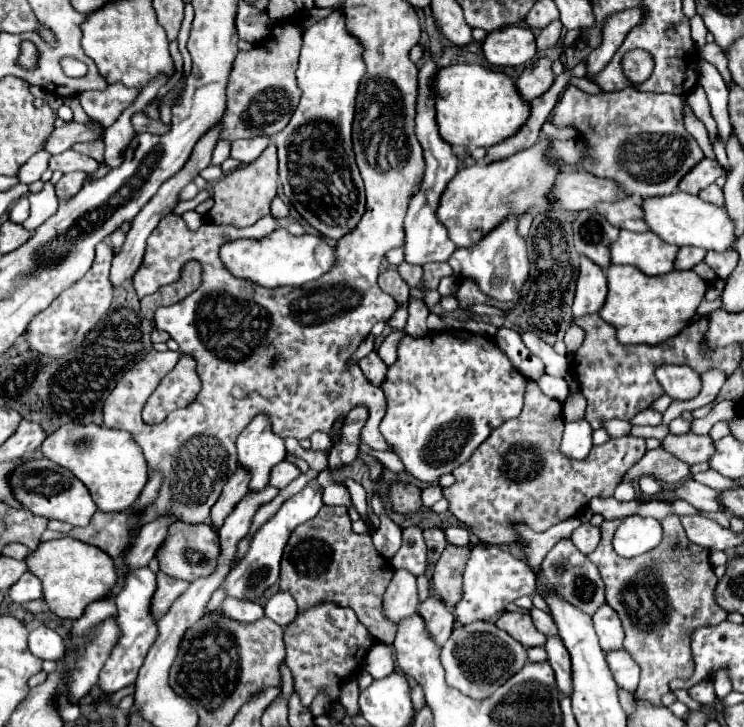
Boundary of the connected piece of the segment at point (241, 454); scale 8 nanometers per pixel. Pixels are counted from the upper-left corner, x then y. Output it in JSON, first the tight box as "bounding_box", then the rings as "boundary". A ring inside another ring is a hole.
{"bounding_box":[236,414,284,490],"boundary":[[[260,414],[256,416],[236,440],[238,462],[250,470],[250,490],[262,490],[268,486],[270,468],[284,460],[284,440],[272,432],[270,420]]]}

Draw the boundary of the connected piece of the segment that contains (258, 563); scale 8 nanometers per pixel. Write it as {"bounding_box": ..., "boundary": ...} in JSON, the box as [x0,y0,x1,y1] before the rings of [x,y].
{"bounding_box":[224,488,324,600],"boundary":[[[304,488],[302,492],[294,494],[292,498],[288,498],[282,508],[276,512],[276,516],[272,516],[254,536],[248,554],[240,560],[240,564],[226,576],[224,580],[224,588],[228,590],[228,596],[240,598],[240,600],[258,600],[258,596],[270,588],[276,580],[278,580],[278,572],[280,572],[280,560],[282,560],[282,552],[284,546],[292,534],[292,530],[298,524],[304,524],[308,520],[312,520],[320,508],[324,506],[322,502],[322,492],[314,490],[314,488]]]}

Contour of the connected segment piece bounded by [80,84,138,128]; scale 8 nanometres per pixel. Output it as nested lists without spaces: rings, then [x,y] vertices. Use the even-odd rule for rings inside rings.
[[[114,84],[114,86],[108,86],[104,92],[80,94],[80,104],[90,118],[94,118],[96,122],[106,122],[106,128],[108,128],[134,102],[136,96],[138,96],[136,88]]]

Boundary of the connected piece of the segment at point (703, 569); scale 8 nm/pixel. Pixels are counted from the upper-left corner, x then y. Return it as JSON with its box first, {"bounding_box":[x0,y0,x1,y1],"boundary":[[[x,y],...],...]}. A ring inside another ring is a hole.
{"bounding_box":[588,516,728,706],"boundary":[[[678,516],[660,520],[664,528],[664,540],[658,548],[636,556],[622,558],[612,550],[612,532],[616,532],[620,520],[604,520],[600,524],[602,540],[598,548],[588,556],[606,584],[606,602],[616,610],[624,628],[624,648],[642,668],[640,684],[634,696],[660,706],[660,698],[670,692],[668,682],[672,678],[688,678],[694,662],[690,652],[690,634],[700,626],[714,626],[726,620],[728,612],[722,610],[714,598],[718,578],[712,572],[708,560],[710,550],[692,544]]]}

